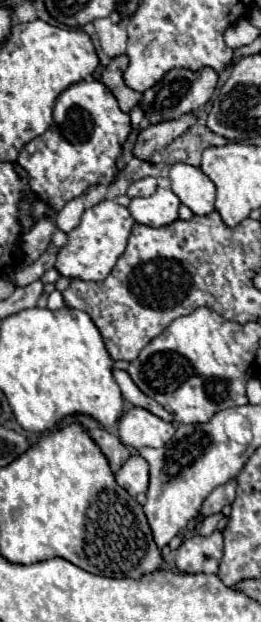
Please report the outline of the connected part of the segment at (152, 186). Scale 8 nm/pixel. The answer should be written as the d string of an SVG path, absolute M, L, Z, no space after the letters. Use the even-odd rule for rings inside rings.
M142 178L142 180L134 182L128 188L128 198L144 198L144 196L150 196L156 190L156 186L158 186L156 178Z

